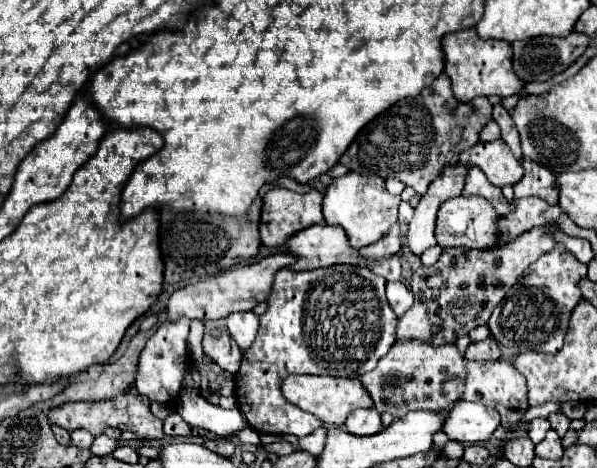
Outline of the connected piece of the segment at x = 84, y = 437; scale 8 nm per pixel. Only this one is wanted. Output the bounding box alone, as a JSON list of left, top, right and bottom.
[70,429,94,449]

